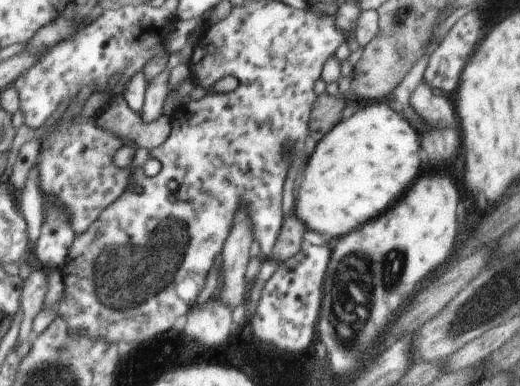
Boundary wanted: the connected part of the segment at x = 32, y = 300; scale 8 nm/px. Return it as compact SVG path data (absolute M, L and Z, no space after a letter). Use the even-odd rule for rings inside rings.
M43 267L34 268L31 275L24 279L24 288L21 291L21 320L19 324L18 336L16 344L28 342L29 346L33 344L33 332L31 325L35 321L35 317L39 315L45 295L47 295L47 287L49 287L48 271Z

